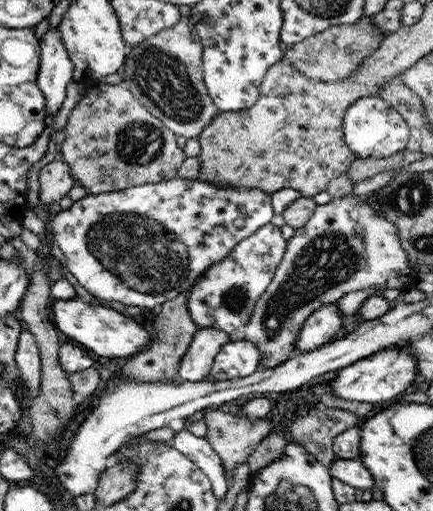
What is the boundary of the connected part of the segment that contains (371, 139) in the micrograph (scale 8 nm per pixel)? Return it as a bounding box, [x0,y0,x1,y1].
[343,95,410,159]

